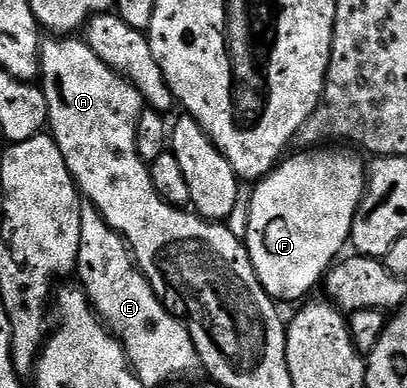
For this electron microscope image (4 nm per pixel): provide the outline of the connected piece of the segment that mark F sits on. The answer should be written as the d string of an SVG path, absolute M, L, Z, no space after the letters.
M306 149L303 155L291 154L253 188L244 242L260 285L275 301L283 299L286 303L297 304L305 300L305 295L325 280L326 272L350 243L352 221L366 195L368 171L364 163L362 167L361 161L346 151L349 150Z

